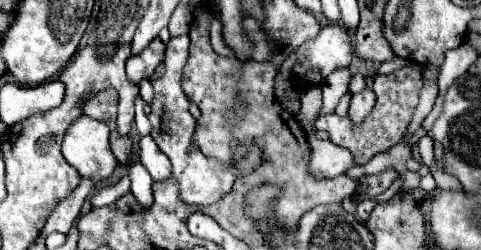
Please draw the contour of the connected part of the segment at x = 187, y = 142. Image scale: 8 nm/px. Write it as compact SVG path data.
M188 34L170 38L170 42L166 44L164 74L160 78L152 80L154 98L152 98L152 112L148 118L152 124L154 142L172 160L172 174L168 180L178 184L180 200L186 204L214 204L232 190L232 184L236 182L238 176L254 172L262 164L262 148L256 144L250 146L246 158L242 158L240 162L234 162L234 164L226 164L226 162L220 162L218 158L204 156L200 152L200 148L196 148L196 144L194 144L196 118L192 118L192 114L188 112L188 98L180 86L182 68L188 60L188 50L190 50Z

